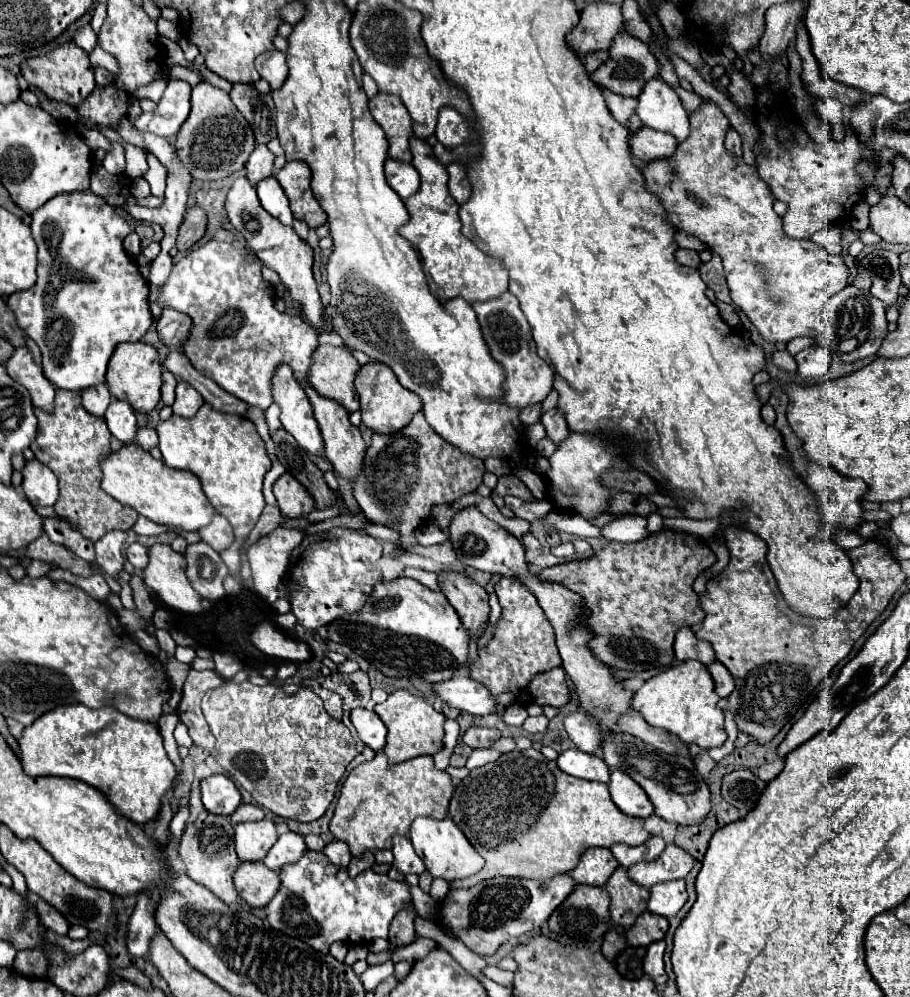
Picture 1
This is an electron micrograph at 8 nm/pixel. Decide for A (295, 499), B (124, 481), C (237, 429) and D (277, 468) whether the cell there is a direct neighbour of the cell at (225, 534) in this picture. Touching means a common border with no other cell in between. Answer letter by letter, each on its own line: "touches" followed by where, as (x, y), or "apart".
A: apart
B: touches (208, 524)
C: touches (231, 528)
D: apart

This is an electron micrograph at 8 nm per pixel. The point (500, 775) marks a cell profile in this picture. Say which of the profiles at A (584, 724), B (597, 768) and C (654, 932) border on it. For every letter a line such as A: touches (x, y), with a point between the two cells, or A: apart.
A: apart
B: touches (578, 776)
C: apart

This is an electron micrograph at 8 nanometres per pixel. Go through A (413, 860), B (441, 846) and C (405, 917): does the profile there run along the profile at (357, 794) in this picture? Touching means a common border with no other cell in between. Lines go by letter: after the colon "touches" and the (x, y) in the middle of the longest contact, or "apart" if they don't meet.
A: touches (394, 836)
B: touches (424, 816)
C: apart

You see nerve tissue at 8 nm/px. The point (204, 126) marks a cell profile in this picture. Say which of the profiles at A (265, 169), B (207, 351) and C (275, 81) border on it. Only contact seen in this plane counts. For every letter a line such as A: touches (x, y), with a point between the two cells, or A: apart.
A: touches (248, 156)
B: touches (183, 165)
C: apart

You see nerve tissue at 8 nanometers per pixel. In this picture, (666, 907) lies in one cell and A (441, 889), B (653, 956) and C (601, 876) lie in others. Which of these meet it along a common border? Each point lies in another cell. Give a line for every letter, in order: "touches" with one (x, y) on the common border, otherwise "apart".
A: apart
B: apart
C: apart

